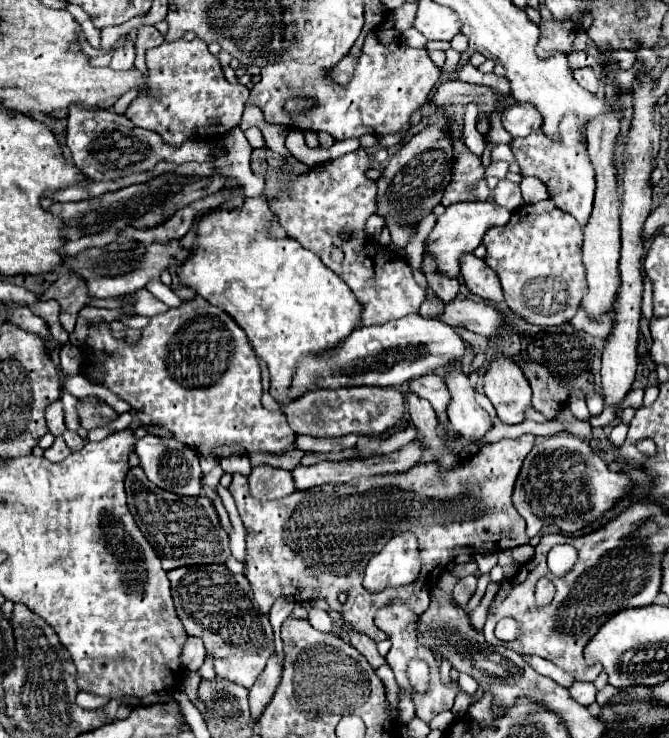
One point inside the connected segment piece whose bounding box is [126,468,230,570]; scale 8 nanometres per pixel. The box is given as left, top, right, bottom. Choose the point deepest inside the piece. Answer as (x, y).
(184, 530)

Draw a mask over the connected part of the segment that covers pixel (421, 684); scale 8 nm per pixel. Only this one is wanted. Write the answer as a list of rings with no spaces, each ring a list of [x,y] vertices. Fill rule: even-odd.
[[[412,658],[408,662],[408,680],[416,692],[426,692],[430,686],[430,668],[424,660]]]

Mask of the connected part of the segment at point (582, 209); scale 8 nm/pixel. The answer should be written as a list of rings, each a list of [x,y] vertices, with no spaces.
[[[566,114],[558,130],[560,130],[560,138],[556,140],[548,138],[540,128],[526,138],[512,140],[510,148],[522,168],[522,174],[540,178],[548,186],[548,194],[558,204],[558,208],[572,214],[584,226],[592,212],[592,200],[596,188],[594,168],[586,150],[586,136],[576,120],[576,114]]]

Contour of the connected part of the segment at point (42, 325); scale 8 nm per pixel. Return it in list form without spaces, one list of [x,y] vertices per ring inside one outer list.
[[[6,306],[6,310],[8,310],[8,314],[10,314],[8,322],[12,322],[12,324],[16,324],[16,326],[28,330],[28,332],[34,332],[34,334],[38,334],[38,336],[42,336],[42,338],[48,336],[48,326],[46,326],[46,322],[44,322],[40,316],[32,314],[30,308],[26,308],[26,306],[8,308],[8,306]]]

